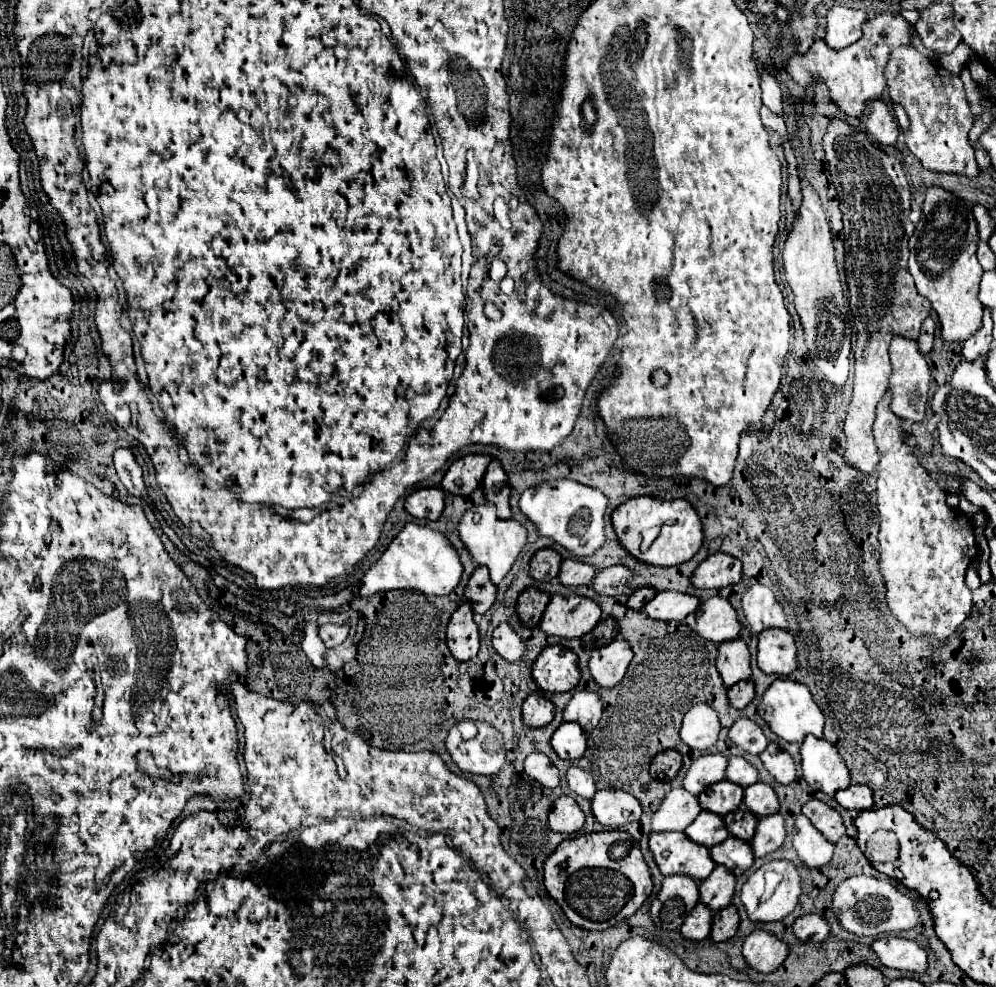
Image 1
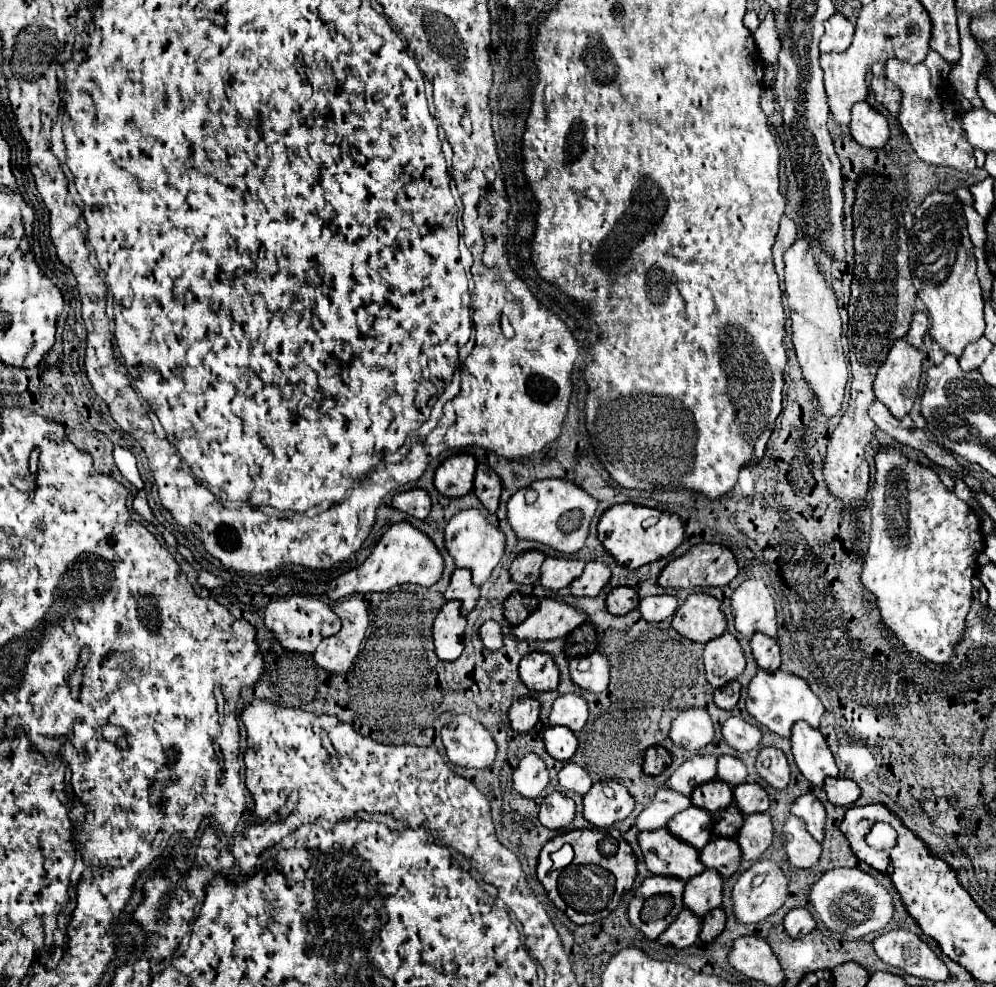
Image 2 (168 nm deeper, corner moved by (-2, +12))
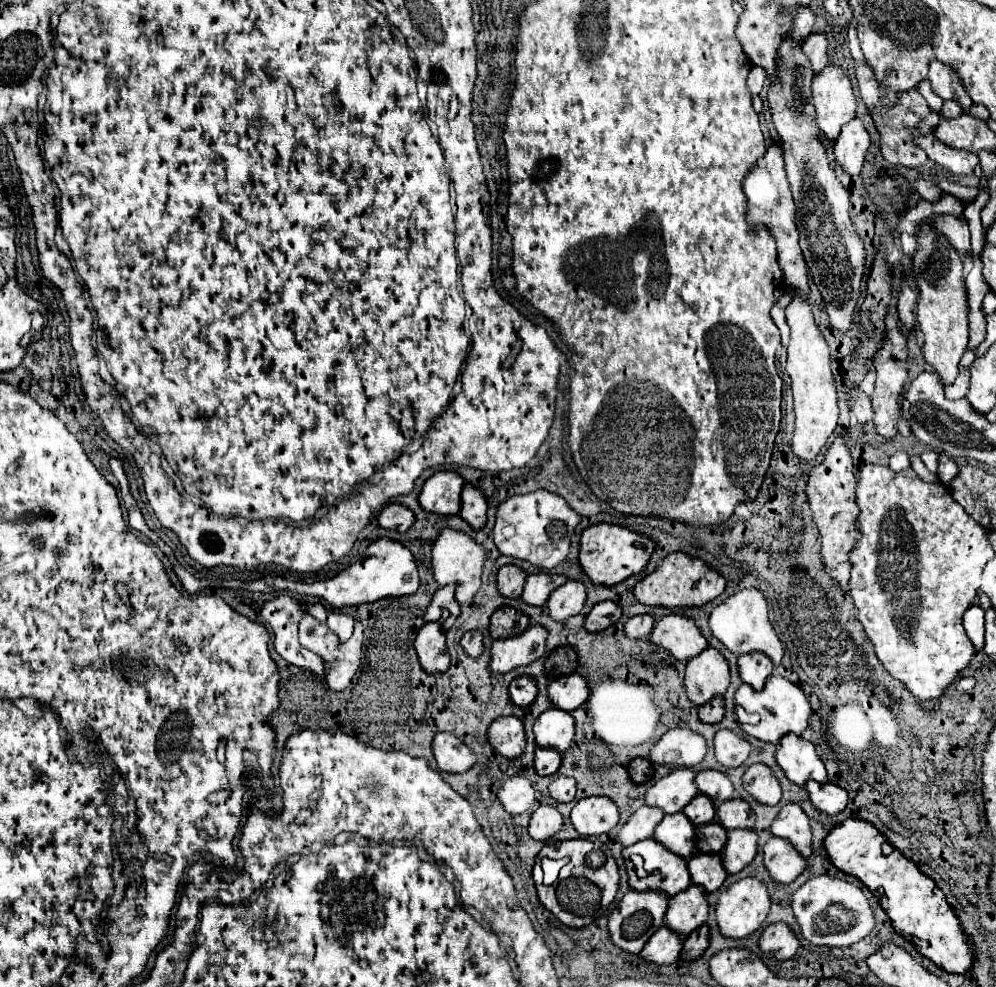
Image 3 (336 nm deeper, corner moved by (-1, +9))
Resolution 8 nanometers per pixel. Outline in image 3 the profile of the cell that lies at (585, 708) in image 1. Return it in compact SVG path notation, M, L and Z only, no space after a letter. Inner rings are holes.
M551 708L537 718L537 722L533 724L533 732L537 746L557 748L559 752L565 752L573 744L575 720L565 710Z

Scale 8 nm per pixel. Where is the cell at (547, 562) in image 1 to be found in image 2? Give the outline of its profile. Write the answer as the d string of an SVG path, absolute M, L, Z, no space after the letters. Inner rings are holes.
M526 551L518 555L510 565L510 577L522 585L534 585L540 577L540 563L544 563L544 555L540 551Z

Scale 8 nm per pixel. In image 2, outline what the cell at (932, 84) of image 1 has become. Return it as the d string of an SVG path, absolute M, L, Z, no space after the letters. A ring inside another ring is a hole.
M890 59L886 63L886 77L902 89L902 109L898 119L916 155L930 165L952 167L958 171L976 169L974 149L970 143L964 143L964 137L960 135L960 115L956 115L956 109L952 107L952 89L934 89L924 63L912 67L910 63Z

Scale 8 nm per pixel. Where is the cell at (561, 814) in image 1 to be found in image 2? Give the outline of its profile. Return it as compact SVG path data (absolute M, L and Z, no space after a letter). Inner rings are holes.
M554 791L544 797L544 803L540 805L540 811L538 811L538 819L544 827L562 831L564 827L568 827L572 823L574 811L576 811L574 801L566 795Z

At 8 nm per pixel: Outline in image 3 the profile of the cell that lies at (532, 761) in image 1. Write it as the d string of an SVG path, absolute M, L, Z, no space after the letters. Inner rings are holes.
M515 774L501 786L497 796L509 814L523 814L535 804L535 784L525 774Z

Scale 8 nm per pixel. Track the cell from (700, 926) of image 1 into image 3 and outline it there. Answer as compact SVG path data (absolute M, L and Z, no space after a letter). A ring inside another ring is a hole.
M663 926L649 938L645 948L641 950L641 956L647 962L673 964L679 960L681 950L683 950L683 938L679 938L679 934L671 934L671 930L665 930Z

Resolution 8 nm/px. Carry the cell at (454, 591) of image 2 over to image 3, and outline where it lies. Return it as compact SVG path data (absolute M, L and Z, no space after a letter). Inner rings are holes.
M443 586L435 592L433 602L427 608L425 622L431 622L431 620L441 622L445 618L443 628L449 630L459 618L459 614L461 614L461 604L455 602L455 586Z

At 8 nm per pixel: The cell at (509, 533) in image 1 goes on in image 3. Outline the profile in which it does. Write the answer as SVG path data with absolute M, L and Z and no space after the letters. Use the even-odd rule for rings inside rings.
M443 528L441 534L437 536L435 544L433 544L433 576L435 576L435 580L437 580L439 586L457 584L455 598L457 598L459 604L469 602L475 596L475 592L479 590L485 560L487 560L487 550L483 548L483 544L479 544L473 538L469 538L461 530Z

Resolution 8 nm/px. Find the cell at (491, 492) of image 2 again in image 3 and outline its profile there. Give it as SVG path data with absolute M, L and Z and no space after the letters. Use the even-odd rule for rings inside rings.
M465 484L461 492L461 512L463 520L467 520L475 530L481 530L487 522L487 498L481 488L475 484Z

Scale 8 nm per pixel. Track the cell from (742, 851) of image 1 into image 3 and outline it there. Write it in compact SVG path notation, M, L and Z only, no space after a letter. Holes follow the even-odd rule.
M693 854L687 866L691 872L691 880L695 884L701 884L705 892L715 892L727 878L721 854Z

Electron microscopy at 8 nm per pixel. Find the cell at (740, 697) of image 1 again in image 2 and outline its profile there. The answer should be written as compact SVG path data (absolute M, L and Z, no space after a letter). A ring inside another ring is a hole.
M732 681L732 683L728 683L728 685L714 691L714 705L718 709L732 711L738 703L738 697L740 697L740 683Z

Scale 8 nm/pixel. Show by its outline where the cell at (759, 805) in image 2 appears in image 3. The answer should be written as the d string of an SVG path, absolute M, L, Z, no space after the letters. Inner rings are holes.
M731 798L717 806L717 820L727 828L753 828L755 826L755 814L751 806L741 798Z

